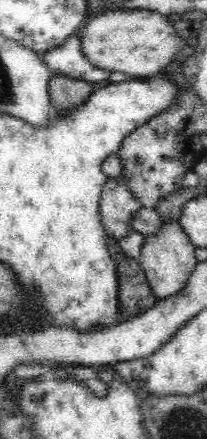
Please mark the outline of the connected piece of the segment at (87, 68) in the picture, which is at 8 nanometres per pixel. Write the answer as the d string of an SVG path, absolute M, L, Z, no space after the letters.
M69 36L65 43L57 47L51 47L41 53L41 60L51 71L51 75L67 76L73 80L83 80L90 84L99 83L108 79L110 73L95 68L87 62L87 58L81 52L81 36Z

